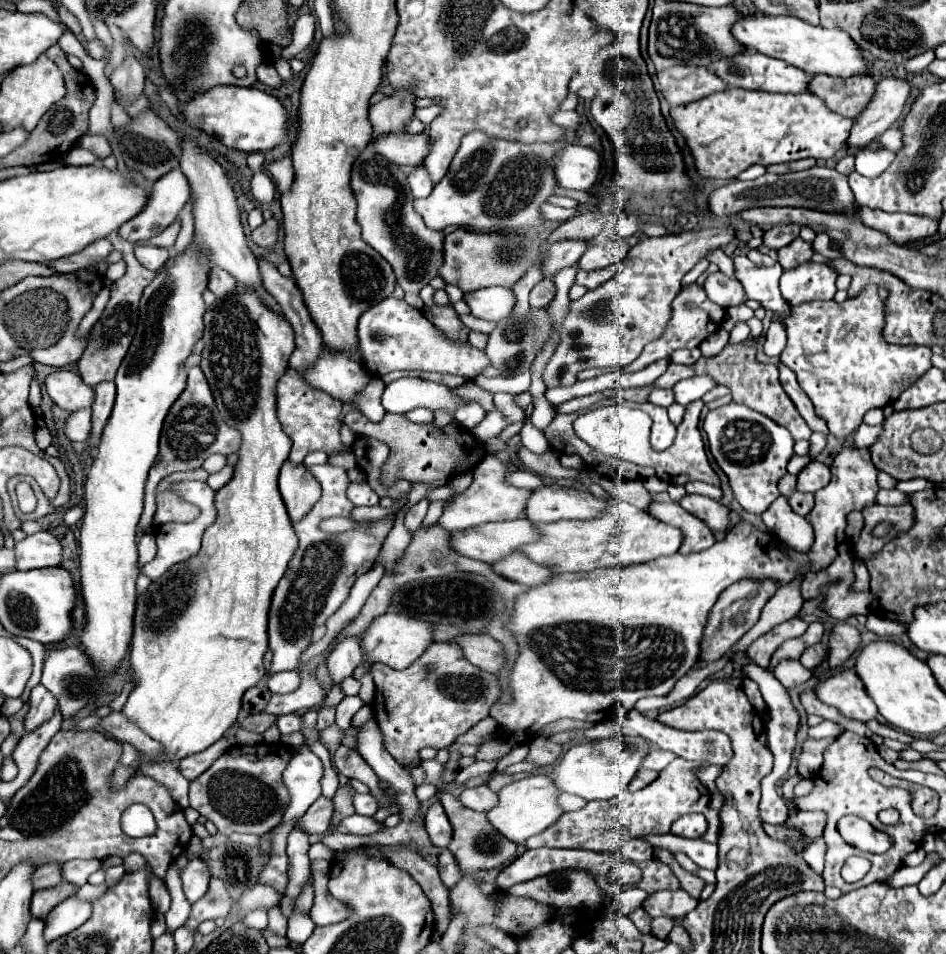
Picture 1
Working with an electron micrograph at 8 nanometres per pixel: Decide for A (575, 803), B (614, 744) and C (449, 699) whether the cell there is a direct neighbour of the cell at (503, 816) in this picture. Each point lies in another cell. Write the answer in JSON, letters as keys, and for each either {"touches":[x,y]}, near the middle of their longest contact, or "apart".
{"A":{"touches":[559,802]},"B":{"touches":[555,782]},"C":"apart"}

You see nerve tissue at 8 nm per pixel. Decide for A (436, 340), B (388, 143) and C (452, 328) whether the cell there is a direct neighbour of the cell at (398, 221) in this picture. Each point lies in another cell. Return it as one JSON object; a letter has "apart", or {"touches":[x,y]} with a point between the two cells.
{"A":{"touches":[412,305]},"B":{"touches":[385,157]},"C":{"touches":[421,297]}}

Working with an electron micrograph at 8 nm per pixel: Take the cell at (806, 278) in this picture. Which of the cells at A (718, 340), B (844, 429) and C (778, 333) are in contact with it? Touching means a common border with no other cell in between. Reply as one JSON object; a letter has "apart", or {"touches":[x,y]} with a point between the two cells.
{"A":"apart","B":{"touches":[812,301]},"C":"apart"}

